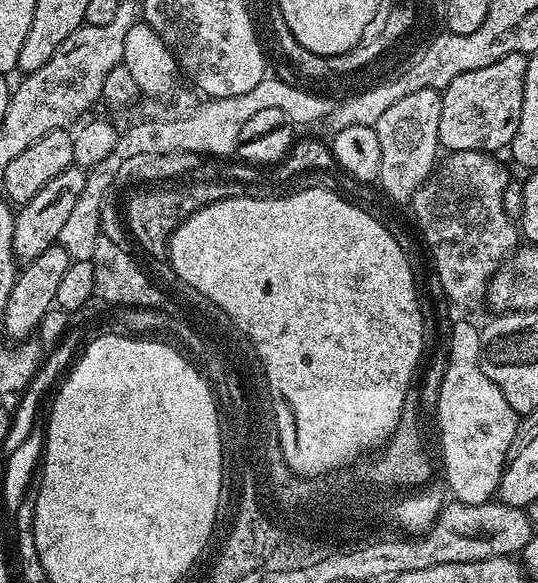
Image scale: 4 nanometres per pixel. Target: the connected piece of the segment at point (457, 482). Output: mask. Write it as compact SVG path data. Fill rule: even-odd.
M471 321L454 324L448 337L449 347L446 350L448 362L442 369L445 378L444 390L441 394L440 411L444 426L444 446L448 457L446 468L448 480L447 492L462 504L486 504L497 496L500 477L510 460L508 452L510 443L516 434L518 414L506 403L506 395L498 391L498 387L482 371L480 366L480 329Z

